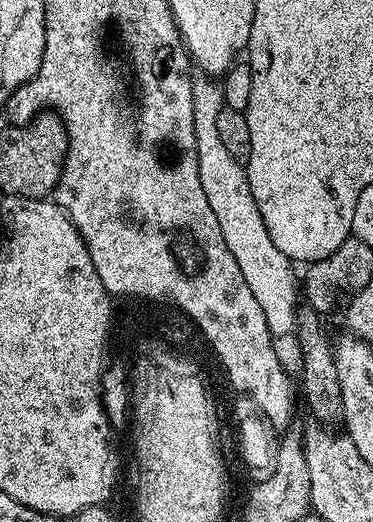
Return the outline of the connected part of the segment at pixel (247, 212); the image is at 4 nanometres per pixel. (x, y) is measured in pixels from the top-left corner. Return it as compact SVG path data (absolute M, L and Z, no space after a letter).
M195 84L194 126L198 140L200 183L204 187L204 195L208 195L216 220L220 222L220 231L224 231L224 243L228 243L228 251L236 255L236 263L240 263L240 271L244 271L244 279L248 287L252 287L252 295L256 295L256 303L260 303L264 319L268 319L271 334L281 339L285 333L290 335L295 332L300 308L300 281L294 278L295 266L290 258L272 243L272 235L268 235L268 227L264 227L260 207L256 207L256 199L246 178L245 164L235 159L232 151L228 151L220 140L216 115L220 115L222 108L222 91L217 84Z

